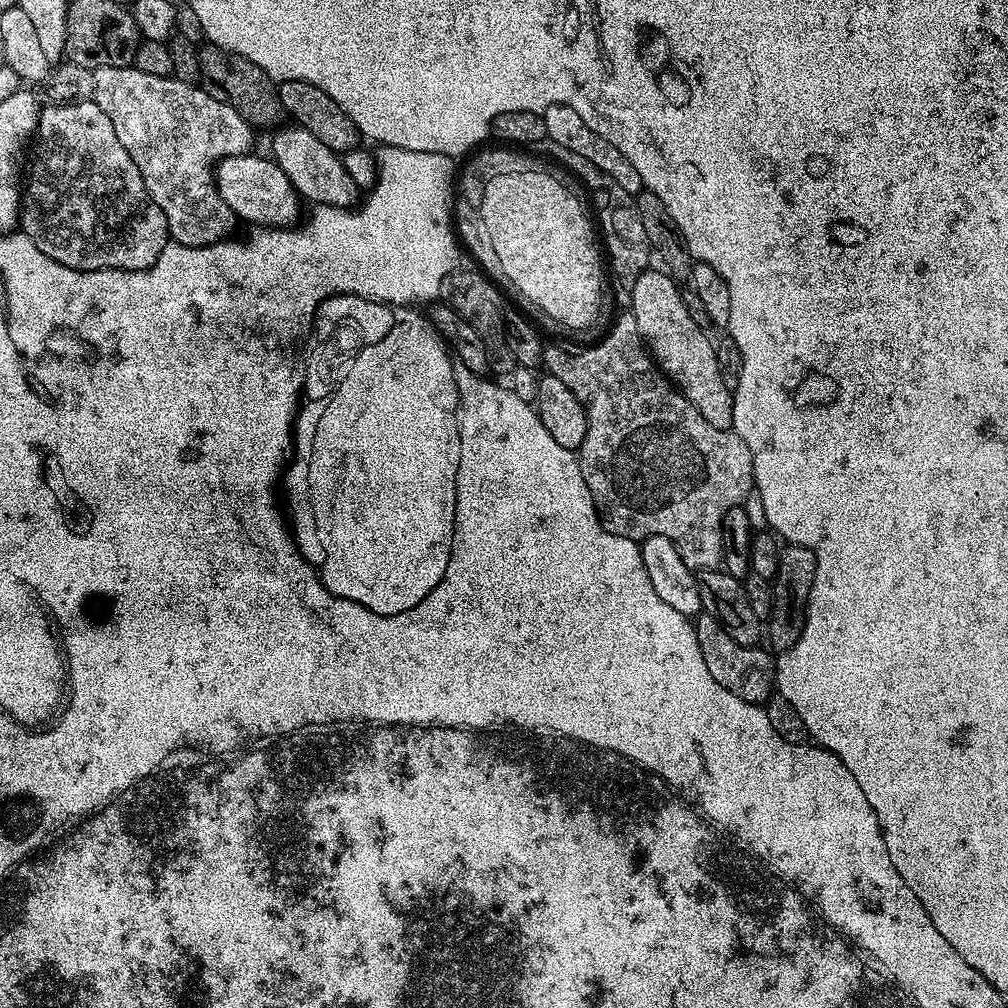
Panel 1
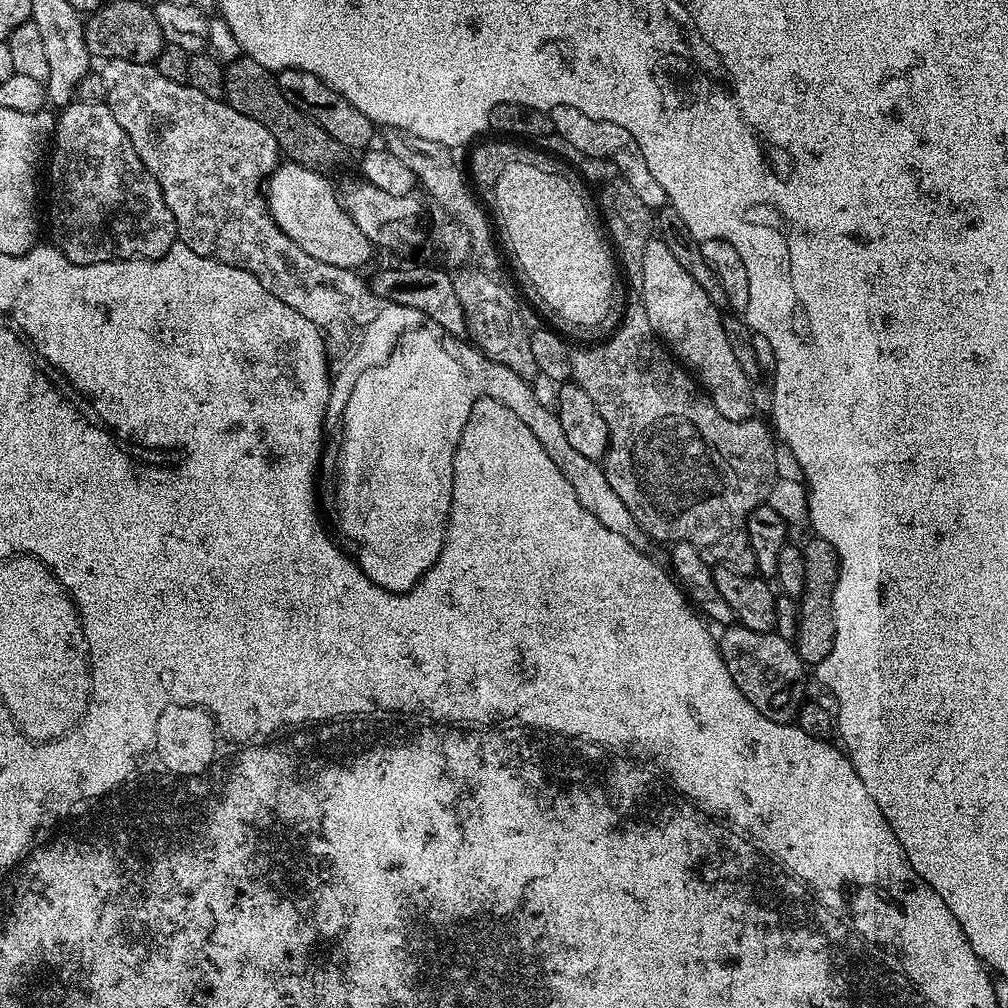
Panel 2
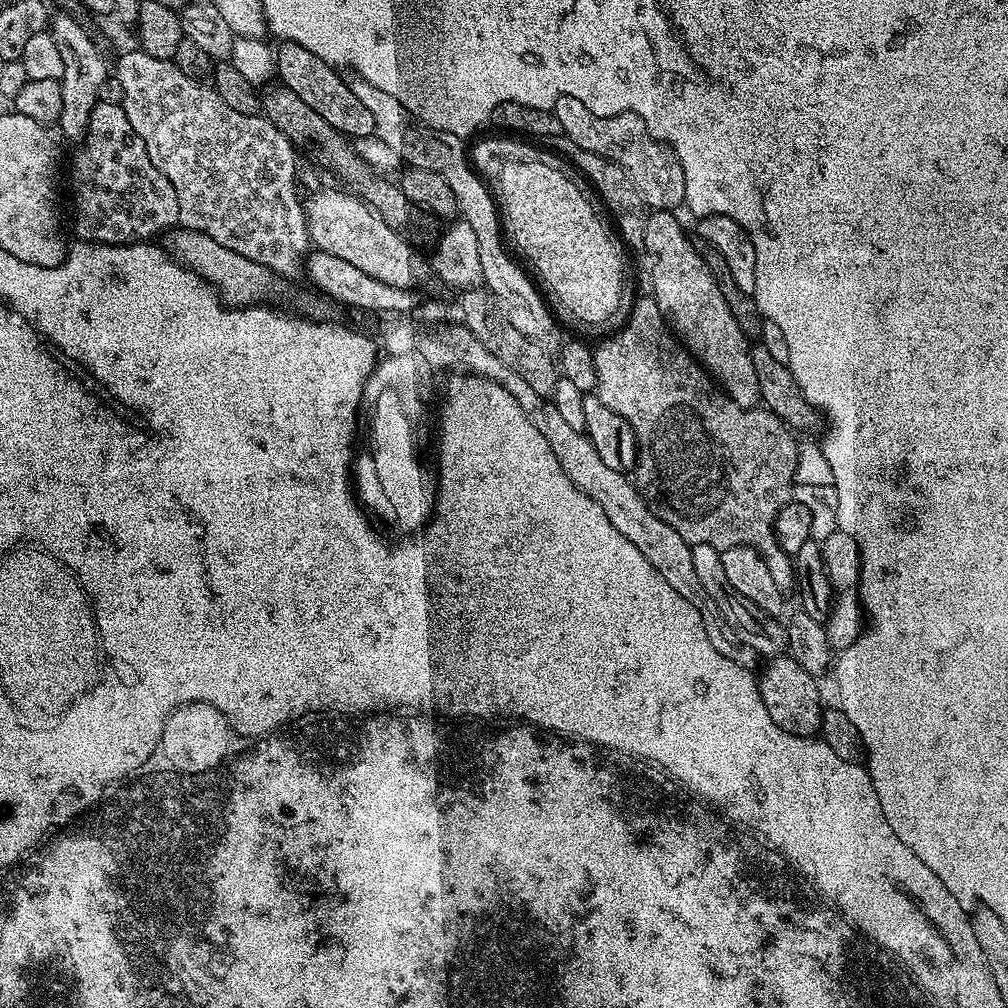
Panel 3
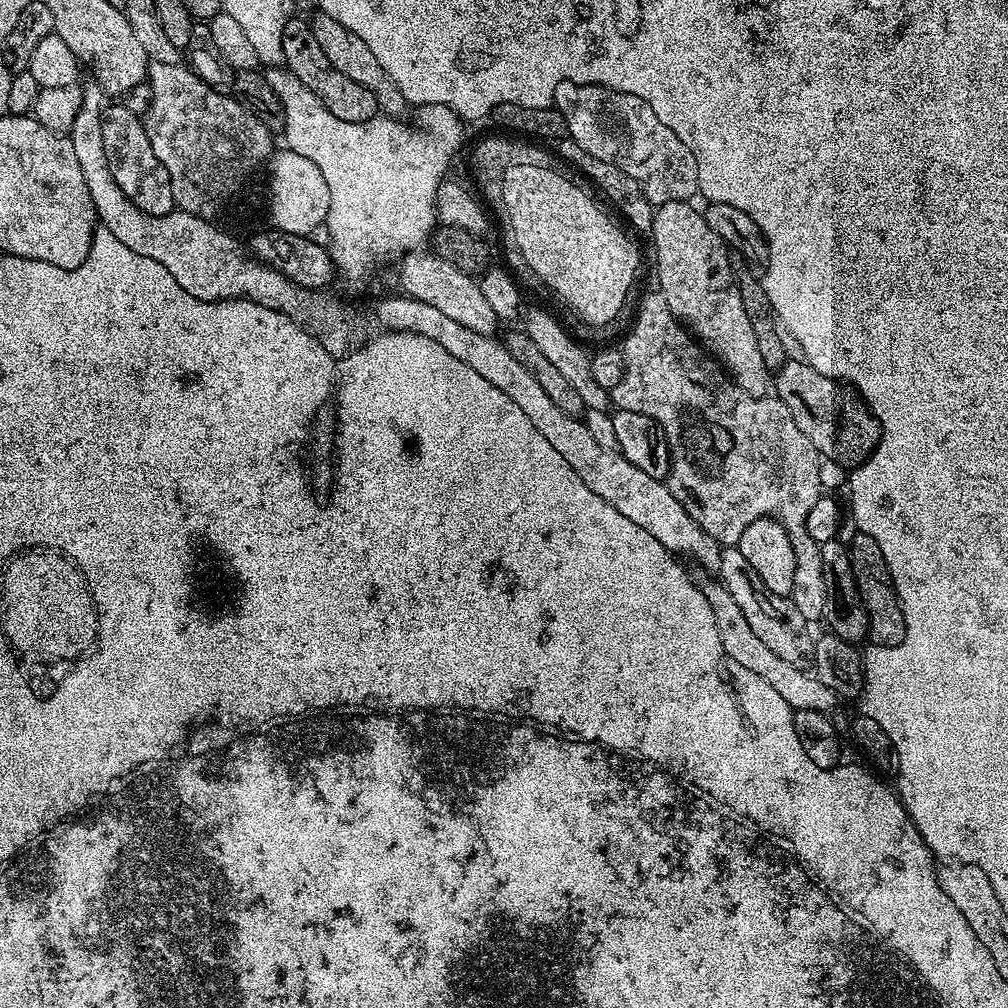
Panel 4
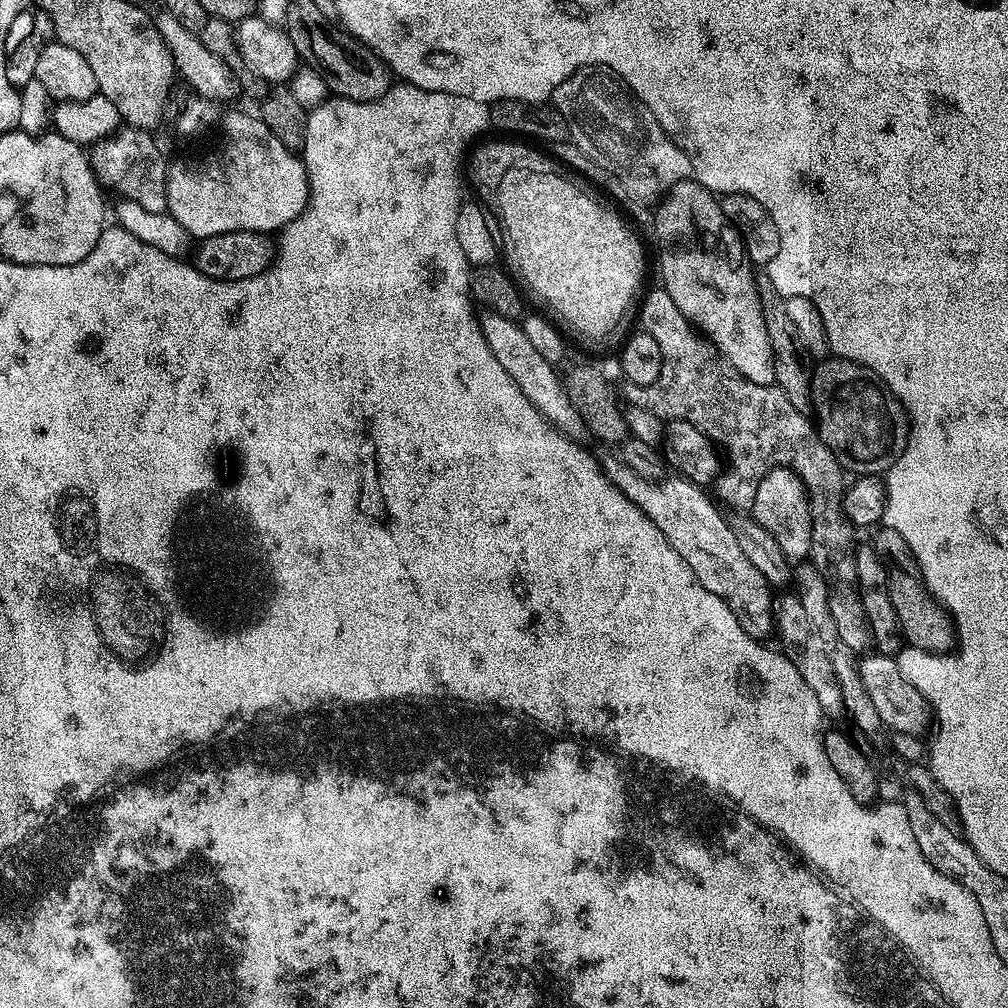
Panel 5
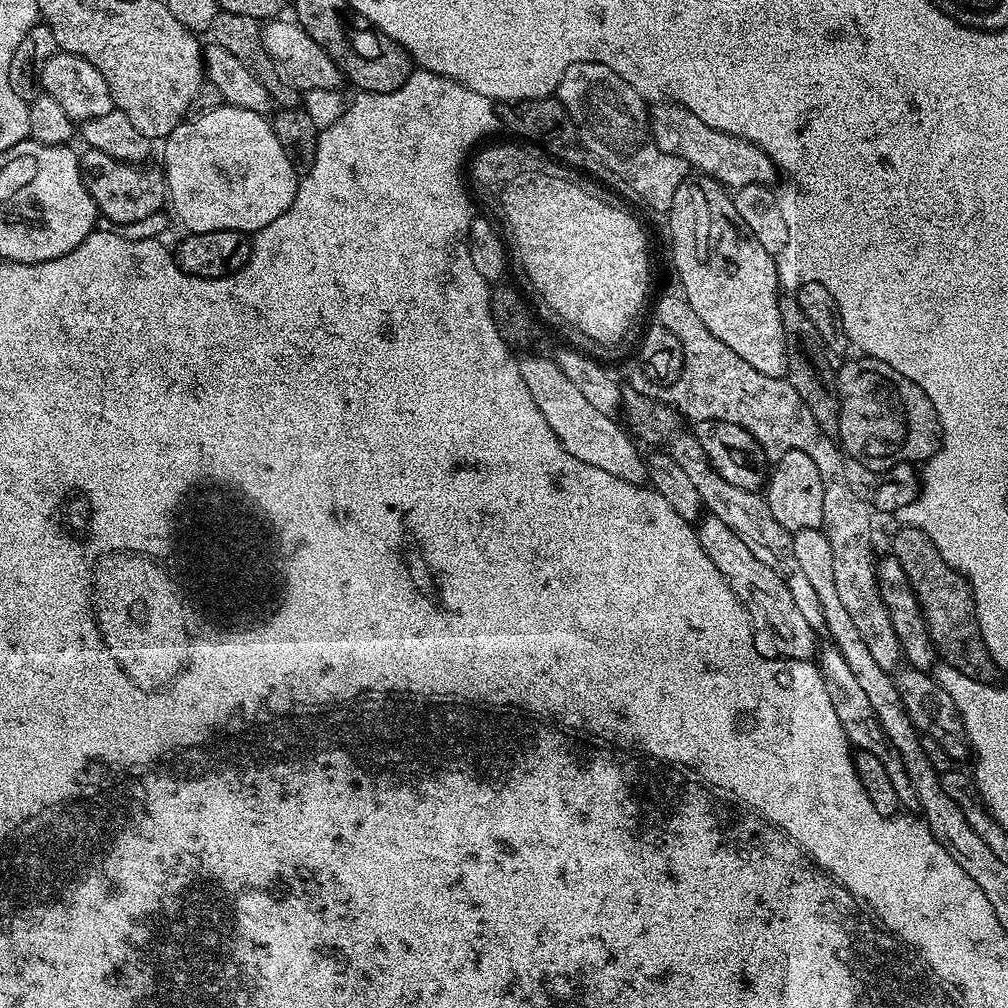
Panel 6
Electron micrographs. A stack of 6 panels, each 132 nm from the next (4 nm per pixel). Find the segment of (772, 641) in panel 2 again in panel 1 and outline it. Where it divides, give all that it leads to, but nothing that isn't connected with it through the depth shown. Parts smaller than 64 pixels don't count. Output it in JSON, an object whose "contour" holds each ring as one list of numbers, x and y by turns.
{"contour":[[701,611,695,617,694,627,698,638,699,649,702,650,702,658,706,668,714,682,723,686,735,697,751,704,763,705,769,694,773,693,775,683,775,661,773,655,762,650,757,645,742,645,736,643,734,638,726,634,721,624,706,611]]}

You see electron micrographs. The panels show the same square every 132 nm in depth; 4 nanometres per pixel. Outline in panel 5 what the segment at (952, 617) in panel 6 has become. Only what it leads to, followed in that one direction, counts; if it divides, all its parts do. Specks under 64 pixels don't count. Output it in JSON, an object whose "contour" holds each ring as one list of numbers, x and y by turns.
{"contour":[[880,526,875,529,875,532,874,547,876,555,880,557,880,561,887,569,888,594,892,599,894,614,900,623,901,637,911,647,921,648,923,652,945,653,953,647,954,626,944,609,928,595,928,590,920,578,920,568,916,565,911,548,902,538,902,534,898,534,894,530]]}

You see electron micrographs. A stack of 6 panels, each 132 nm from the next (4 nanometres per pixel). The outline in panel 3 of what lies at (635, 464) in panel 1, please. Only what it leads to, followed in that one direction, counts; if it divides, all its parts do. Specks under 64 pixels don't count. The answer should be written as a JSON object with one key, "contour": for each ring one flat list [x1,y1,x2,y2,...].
{"contour":[[651,294,638,297,636,305,632,308,632,313,628,316,628,325,617,336,612,336,609,340,602,341,600,349,598,347,595,349,594,370,596,371,594,395,603,404,610,406,610,410,614,410,614,414,622,414,622,418,626,418,626,422,630,422,630,426,636,431,638,459,634,469,634,483,636,491,648,503,648,508,651,512,658,514,658,518,662,518,662,522,666,522,666,526,674,526,674,530,678,530,678,534,682,534,682,538,687,544,705,544,721,550,730,546,749,544,751,548,755,548,759,552,760,557,766,562,766,566,770,566,770,574,774,577,778,590,785,594,791,593,796,586,794,560,789,553,784,551,776,535,774,517,782,507,781,501,793,495,794,481,797,479,797,477,795,478,796,440,792,437,794,435,793,429,785,424,779,416,769,412,767,408,763,406,740,408,738,402,734,402,727,396,718,387,715,379,697,363,692,353,674,335,668,323,665,322,664,315,658,310,658,302]]}

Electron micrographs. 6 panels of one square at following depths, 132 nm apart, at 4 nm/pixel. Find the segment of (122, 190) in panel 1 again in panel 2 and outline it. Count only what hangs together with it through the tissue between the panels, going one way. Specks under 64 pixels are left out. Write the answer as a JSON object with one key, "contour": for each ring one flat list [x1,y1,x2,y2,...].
{"contour":[[73,102,59,109,56,116,56,130,54,143,50,148,50,156,51,152,52,161,49,164,47,161,46,164,46,172,48,168,48,220,52,223,52,236,56,239,53,240,55,247,59,248,60,253,70,262,75,264,97,264,98,262,110,262,111,260,157,260,167,254,172,244,177,243,174,214,170,214,170,206,166,206,166,198,162,194,158,182,150,174,150,170,146,170,142,158,138,158,126,130,122,130,122,126,118,126,118,118,114,118,114,114,108,109,107,103,84,104]]}

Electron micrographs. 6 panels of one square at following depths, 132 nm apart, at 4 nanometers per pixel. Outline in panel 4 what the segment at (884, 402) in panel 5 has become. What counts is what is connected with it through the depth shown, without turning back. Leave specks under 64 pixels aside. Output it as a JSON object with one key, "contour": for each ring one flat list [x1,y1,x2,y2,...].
{"contour":[[788,358,774,373,774,395,786,406,786,410,790,410,790,418,794,418,798,430,810,438,825,461,859,466,871,452,876,451,881,433,880,422,855,388,845,386,834,378,826,378,826,374,818,374,818,370,805,361]]}

